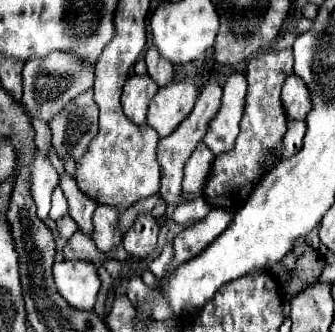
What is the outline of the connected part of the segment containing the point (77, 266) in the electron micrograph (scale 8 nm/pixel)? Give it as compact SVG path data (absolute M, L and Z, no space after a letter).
M58 261L54 263L54 281L58 293L74 309L92 309L100 289L96 267L88 261Z

